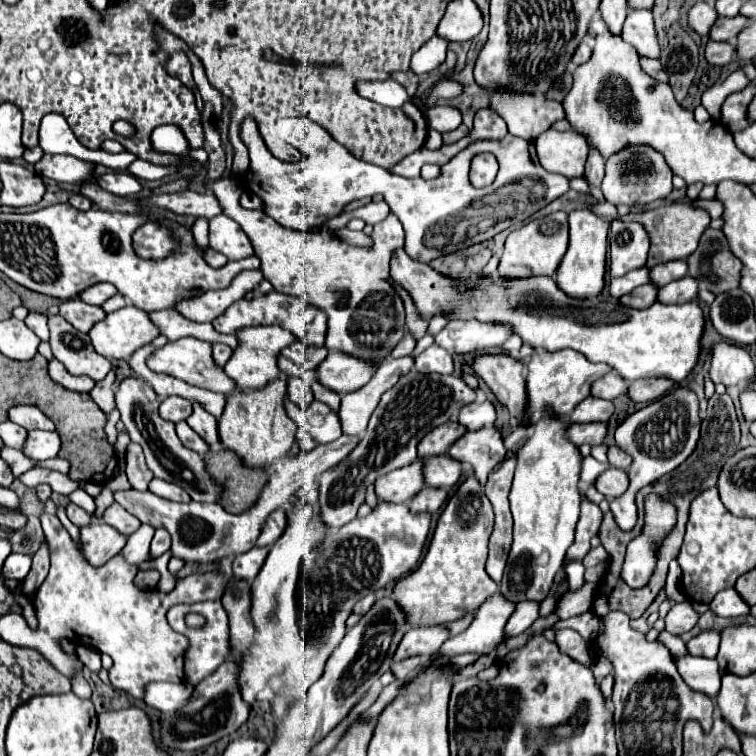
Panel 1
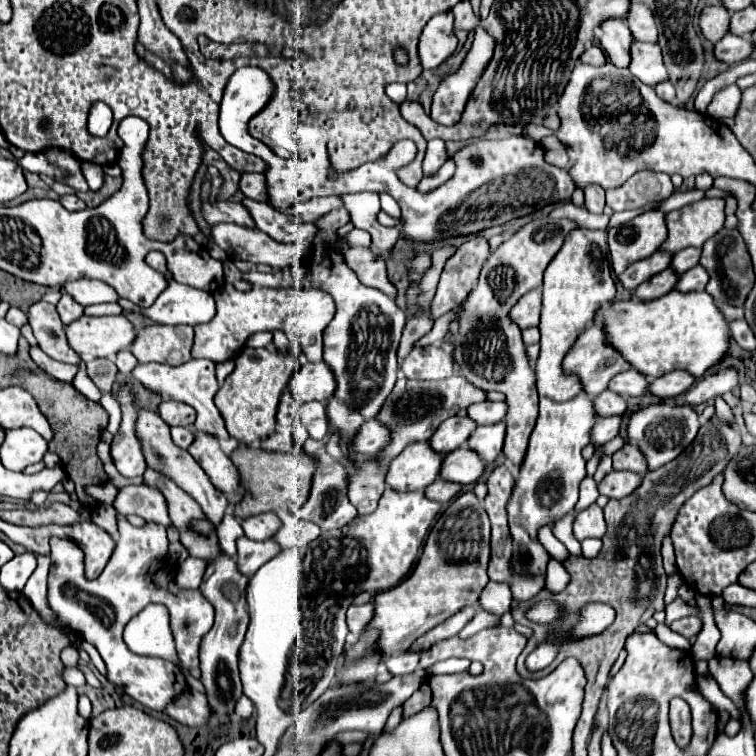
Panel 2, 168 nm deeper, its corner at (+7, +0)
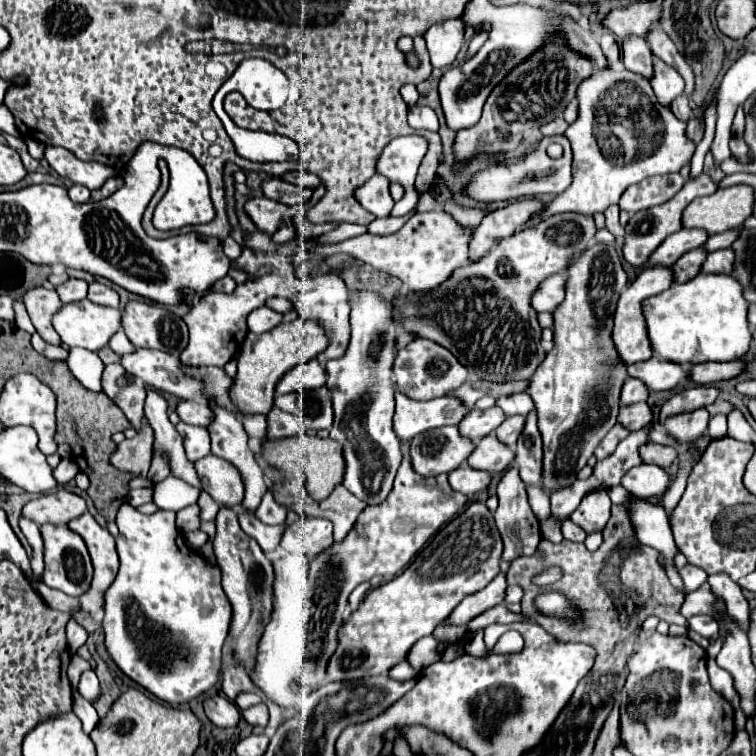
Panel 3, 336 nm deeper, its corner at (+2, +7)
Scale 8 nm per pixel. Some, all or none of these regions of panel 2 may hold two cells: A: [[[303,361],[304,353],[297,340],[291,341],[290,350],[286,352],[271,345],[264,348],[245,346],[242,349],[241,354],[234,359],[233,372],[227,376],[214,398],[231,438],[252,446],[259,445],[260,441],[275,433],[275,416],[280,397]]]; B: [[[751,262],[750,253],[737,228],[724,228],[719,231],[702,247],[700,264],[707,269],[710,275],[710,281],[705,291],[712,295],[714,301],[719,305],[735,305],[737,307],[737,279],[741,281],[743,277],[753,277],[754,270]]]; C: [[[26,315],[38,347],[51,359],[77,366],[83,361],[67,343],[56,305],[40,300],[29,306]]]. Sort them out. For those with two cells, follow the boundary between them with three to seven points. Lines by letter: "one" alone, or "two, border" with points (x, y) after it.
A: one
B: one
C: one

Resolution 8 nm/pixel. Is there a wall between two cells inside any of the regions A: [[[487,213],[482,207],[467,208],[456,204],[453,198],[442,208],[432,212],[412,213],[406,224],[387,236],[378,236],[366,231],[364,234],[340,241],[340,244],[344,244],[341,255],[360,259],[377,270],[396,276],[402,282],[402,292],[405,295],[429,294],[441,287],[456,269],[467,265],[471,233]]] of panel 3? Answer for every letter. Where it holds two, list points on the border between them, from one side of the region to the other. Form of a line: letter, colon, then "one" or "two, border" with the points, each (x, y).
A: two, border (441, 208), (457, 223), (472, 231)

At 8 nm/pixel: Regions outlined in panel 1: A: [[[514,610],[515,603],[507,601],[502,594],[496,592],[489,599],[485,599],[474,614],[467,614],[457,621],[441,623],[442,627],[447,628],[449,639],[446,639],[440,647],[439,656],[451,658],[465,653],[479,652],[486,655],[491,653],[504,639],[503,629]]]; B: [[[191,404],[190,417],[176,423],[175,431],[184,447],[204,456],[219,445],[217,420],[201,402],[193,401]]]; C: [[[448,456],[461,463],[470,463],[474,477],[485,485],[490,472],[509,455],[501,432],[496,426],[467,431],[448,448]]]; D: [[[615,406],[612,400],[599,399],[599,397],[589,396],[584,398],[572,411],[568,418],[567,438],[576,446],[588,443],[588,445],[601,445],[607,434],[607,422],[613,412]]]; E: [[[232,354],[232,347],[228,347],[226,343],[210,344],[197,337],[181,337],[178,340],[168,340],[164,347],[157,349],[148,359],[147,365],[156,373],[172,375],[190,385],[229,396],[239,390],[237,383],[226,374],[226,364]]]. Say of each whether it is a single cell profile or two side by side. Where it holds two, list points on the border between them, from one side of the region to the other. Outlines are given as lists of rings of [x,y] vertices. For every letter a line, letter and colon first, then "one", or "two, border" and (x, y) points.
A: two, border (473, 614), (469, 624), (461, 632), (449, 636)
B: two, border (185, 420), (198, 434), (212, 448)
C: one
D: two, border (568, 422), (587, 421), (606, 422)
E: two, border (212, 344), (211, 355), (213, 360), (218, 365), (225, 366)

